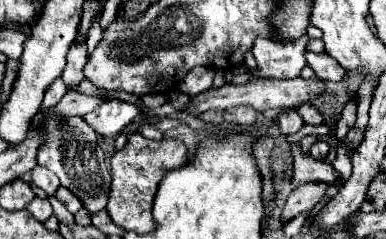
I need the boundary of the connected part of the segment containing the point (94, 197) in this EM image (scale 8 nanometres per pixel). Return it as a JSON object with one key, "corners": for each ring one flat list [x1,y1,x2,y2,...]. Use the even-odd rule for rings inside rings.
{"corners":[[83,118,75,120,49,120,39,128,39,132,47,134,43,148,39,150,37,162,51,170,59,180,61,186,69,188,75,196,79,196,83,208,95,216,97,212,105,210,107,206,107,192,111,184,111,174,105,162,105,152,99,146,99,136,93,132,91,126,85,124]]}

